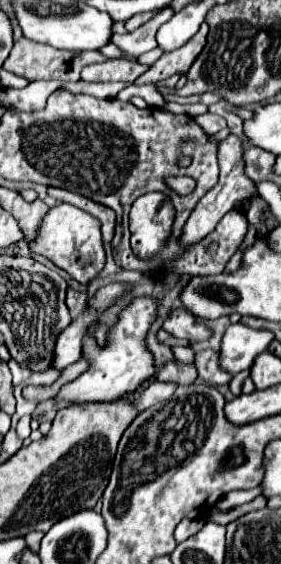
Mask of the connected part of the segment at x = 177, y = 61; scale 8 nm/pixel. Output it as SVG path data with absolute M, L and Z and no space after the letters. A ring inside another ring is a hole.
M204 22L198 30L198 34L186 42L182 48L174 50L174 52L166 52L158 62L154 62L150 66L150 70L146 74L142 74L136 84L156 84L172 74L180 74L180 72L186 72L192 62L198 58L198 54L202 52L204 44L206 44L206 36L208 36L208 24Z

